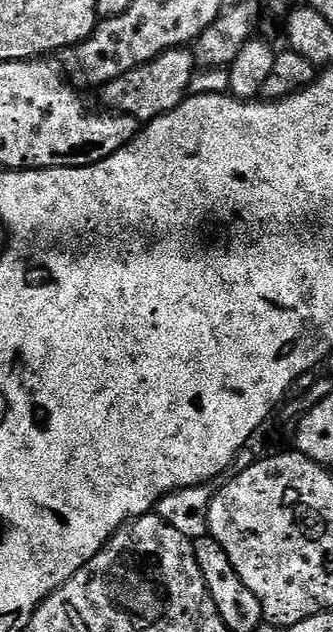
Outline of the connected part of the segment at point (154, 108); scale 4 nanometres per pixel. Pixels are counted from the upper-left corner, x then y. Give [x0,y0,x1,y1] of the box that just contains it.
[100,47,195,122]

